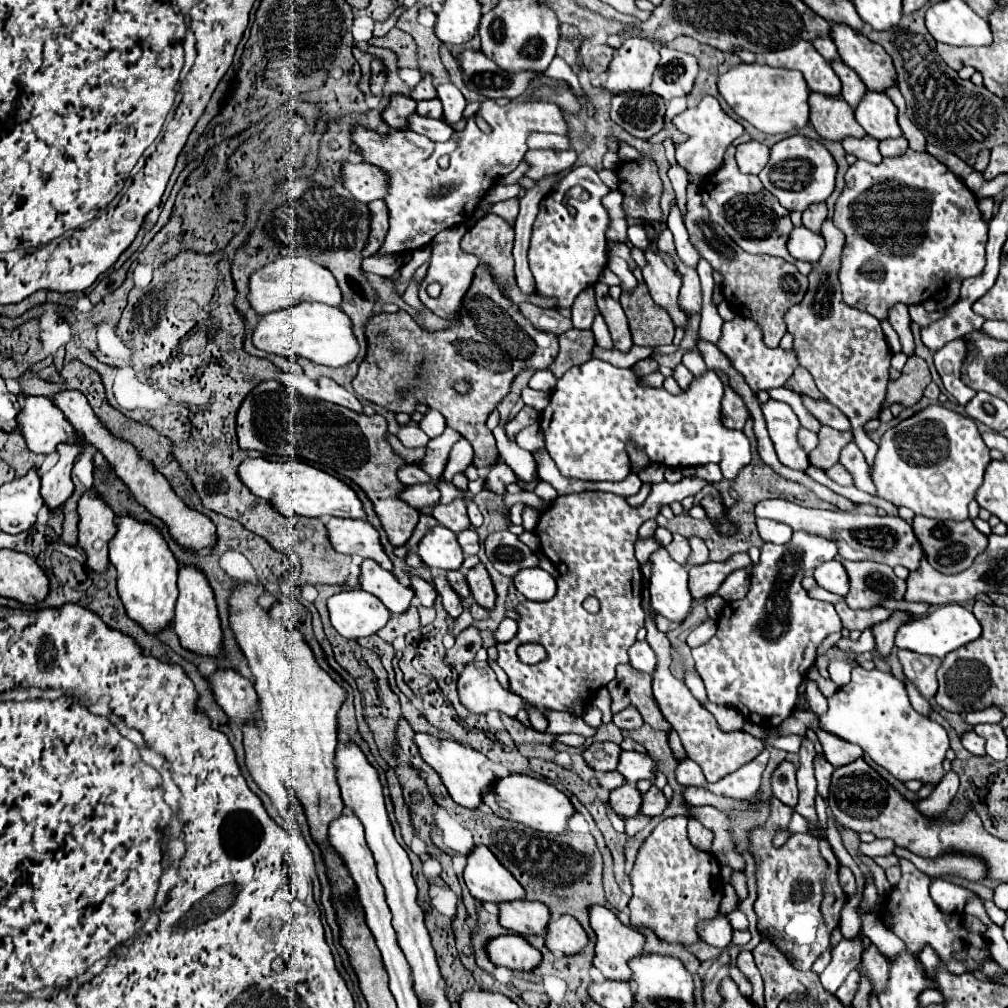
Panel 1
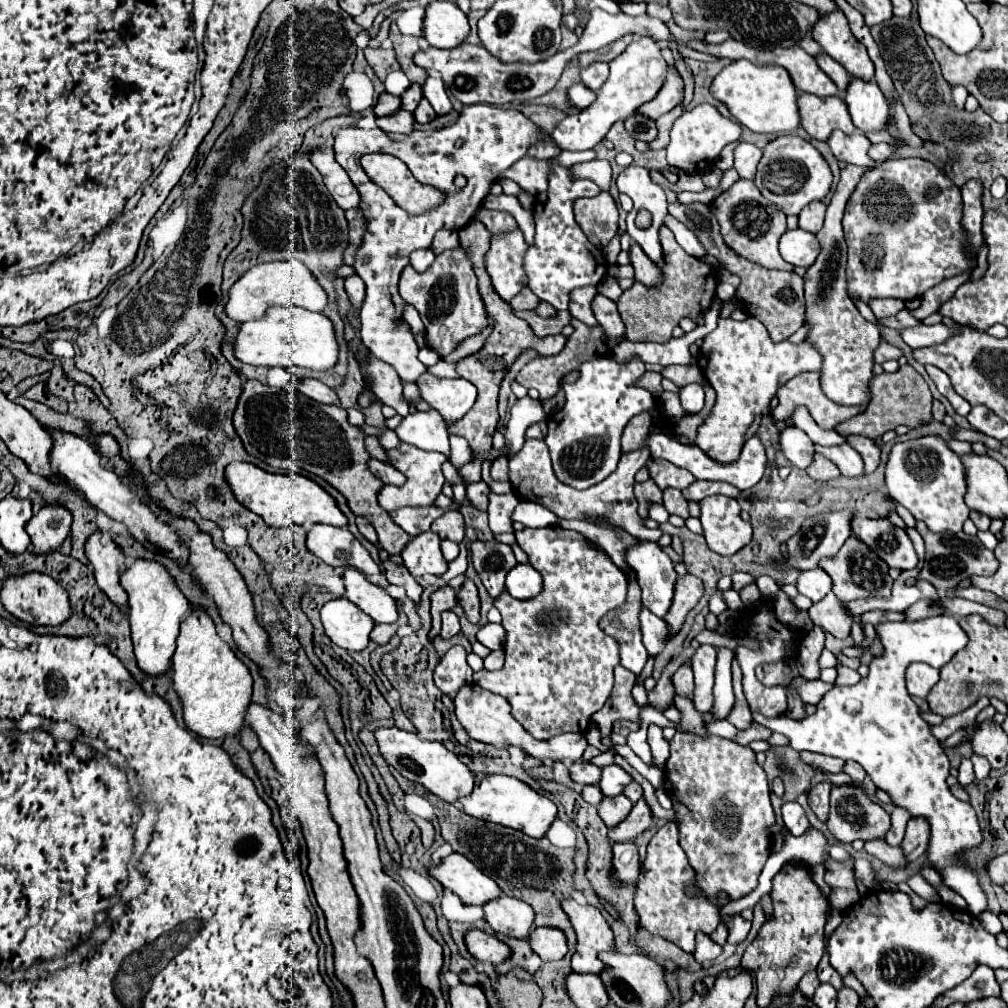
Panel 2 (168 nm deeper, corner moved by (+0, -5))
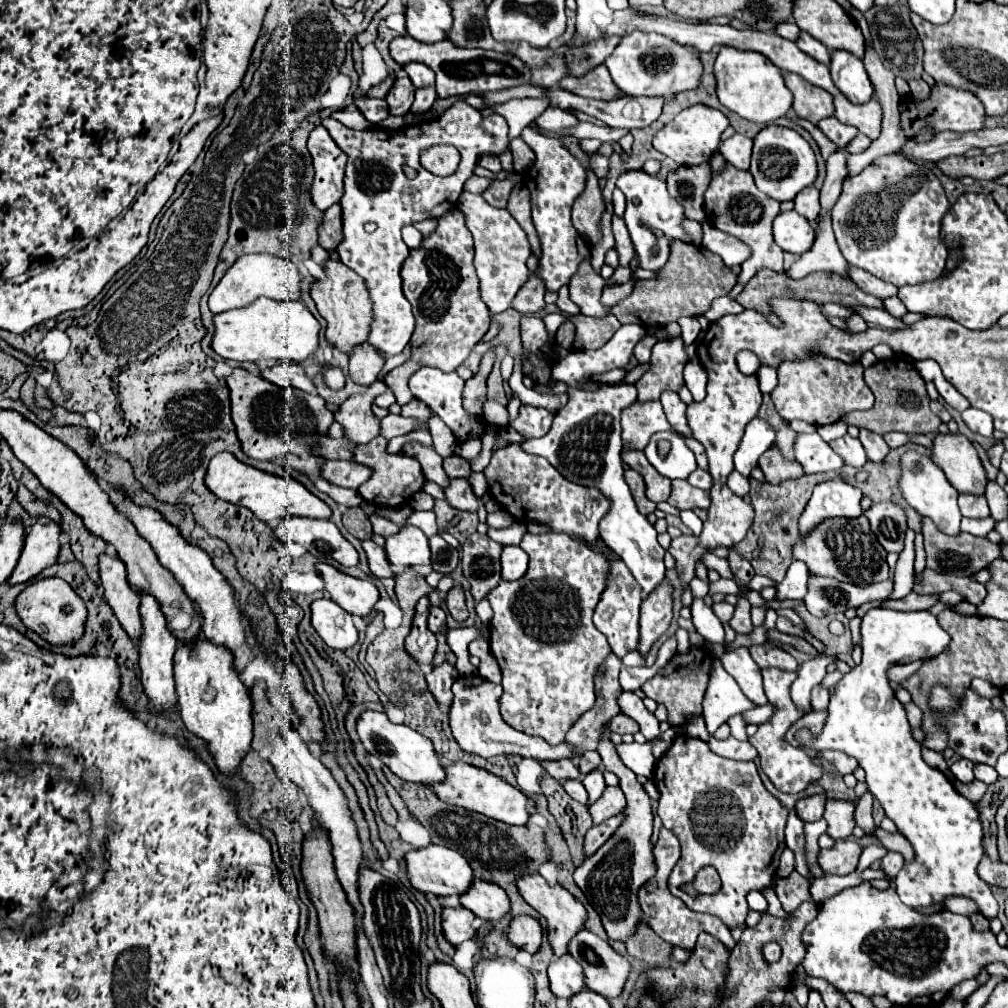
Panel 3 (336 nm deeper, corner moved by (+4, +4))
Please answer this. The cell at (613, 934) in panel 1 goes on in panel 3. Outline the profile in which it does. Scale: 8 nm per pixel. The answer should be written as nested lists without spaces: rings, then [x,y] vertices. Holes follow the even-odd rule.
[[[524,875],[518,879],[518,891],[522,893],[524,901],[530,903],[542,917],[548,921],[548,941],[556,957],[568,953],[568,942],[584,927],[584,921],[588,917],[586,907],[580,899],[576,899],[568,889],[562,885],[550,885],[542,875]]]

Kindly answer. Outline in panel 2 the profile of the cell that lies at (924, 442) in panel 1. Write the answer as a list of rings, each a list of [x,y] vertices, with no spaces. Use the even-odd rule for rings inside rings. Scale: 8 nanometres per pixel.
[[[936,436],[894,444],[886,466],[886,486],[890,496],[916,520],[924,520],[932,532],[960,532],[970,514],[970,508],[964,504],[966,480],[960,456]]]

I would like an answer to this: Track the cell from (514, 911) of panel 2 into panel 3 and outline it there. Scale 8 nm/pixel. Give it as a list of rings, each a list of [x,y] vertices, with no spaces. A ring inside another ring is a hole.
[[[474,879],[472,887],[460,899],[462,907],[470,909],[476,917],[494,921],[510,913],[510,897],[496,883]]]

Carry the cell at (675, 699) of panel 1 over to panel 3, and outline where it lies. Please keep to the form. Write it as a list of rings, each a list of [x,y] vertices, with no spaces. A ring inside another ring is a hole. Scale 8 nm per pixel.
[[[680,733],[660,757],[652,779],[660,791],[658,815],[662,825],[670,829],[682,845],[682,857],[668,879],[670,891],[692,911],[720,917],[728,929],[744,925],[748,915],[746,893],[752,889],[762,891],[770,885],[778,869],[776,855],[780,859],[780,853],[786,849],[784,827],[788,809],[766,791],[754,761],[720,757],[706,741],[688,737],[686,733]],[[704,865],[716,867],[722,887],[710,893],[708,899],[690,899],[690,895],[682,891],[682,885],[692,881],[696,871]]]

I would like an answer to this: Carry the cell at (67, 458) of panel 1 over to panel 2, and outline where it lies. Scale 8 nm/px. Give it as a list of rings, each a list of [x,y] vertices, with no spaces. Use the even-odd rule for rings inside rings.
[[[44,506],[32,520],[28,522],[28,534],[32,538],[32,552],[34,554],[48,554],[56,552],[66,536],[70,534],[72,516],[62,506]]]

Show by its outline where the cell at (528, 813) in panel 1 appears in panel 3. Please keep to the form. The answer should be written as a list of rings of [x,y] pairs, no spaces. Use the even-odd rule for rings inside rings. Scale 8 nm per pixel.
[[[456,761],[454,765],[446,767],[446,771],[448,771],[448,779],[444,783],[434,785],[434,789],[442,801],[456,805],[456,807],[464,807],[468,811],[488,815],[490,819],[498,819],[508,825],[526,825],[528,823],[530,807],[534,807],[534,801],[520,789],[512,787],[508,781],[500,779],[498,775],[494,775],[482,767],[474,767],[464,761]]]

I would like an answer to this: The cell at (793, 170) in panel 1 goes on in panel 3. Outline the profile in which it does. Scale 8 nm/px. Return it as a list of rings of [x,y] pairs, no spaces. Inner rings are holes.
[[[768,125],[754,137],[754,151],[752,151],[752,165],[750,173],[754,177],[756,187],[776,201],[794,201],[794,197],[814,185],[818,177],[818,165],[810,143],[798,135],[796,131],[780,125]]]

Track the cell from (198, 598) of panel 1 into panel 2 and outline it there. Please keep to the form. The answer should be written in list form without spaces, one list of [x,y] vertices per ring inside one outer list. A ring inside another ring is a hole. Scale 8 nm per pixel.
[[[202,608],[192,610],[190,618],[180,626],[178,646],[172,656],[174,690],[182,702],[184,722],[188,730],[202,738],[240,736],[246,710],[252,702],[252,676],[234,650],[216,634],[214,622]]]

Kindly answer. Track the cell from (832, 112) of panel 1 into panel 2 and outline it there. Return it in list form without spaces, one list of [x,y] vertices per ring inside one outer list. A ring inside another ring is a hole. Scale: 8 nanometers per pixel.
[[[812,94],[798,96],[800,126],[816,140],[828,140],[832,130],[842,130],[844,134],[854,132],[846,102],[838,96],[818,98]]]

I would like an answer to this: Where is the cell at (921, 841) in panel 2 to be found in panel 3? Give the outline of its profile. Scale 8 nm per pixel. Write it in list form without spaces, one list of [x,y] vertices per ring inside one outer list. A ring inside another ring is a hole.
[[[888,851],[888,855],[882,859],[882,869],[888,877],[896,877],[898,871],[904,867],[904,857],[902,853],[896,853],[896,851]]]

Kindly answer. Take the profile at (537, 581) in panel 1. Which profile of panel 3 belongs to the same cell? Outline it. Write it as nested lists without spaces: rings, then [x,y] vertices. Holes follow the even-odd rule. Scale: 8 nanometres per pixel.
[[[504,547],[502,551],[502,579],[518,581],[528,571],[528,555],[520,547]]]

